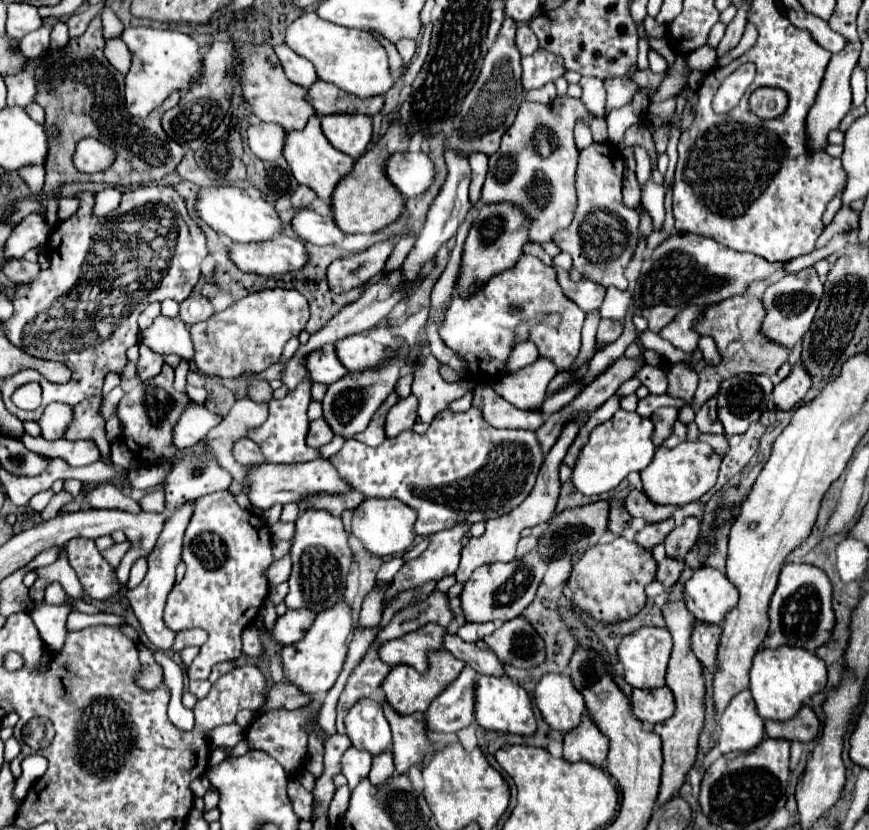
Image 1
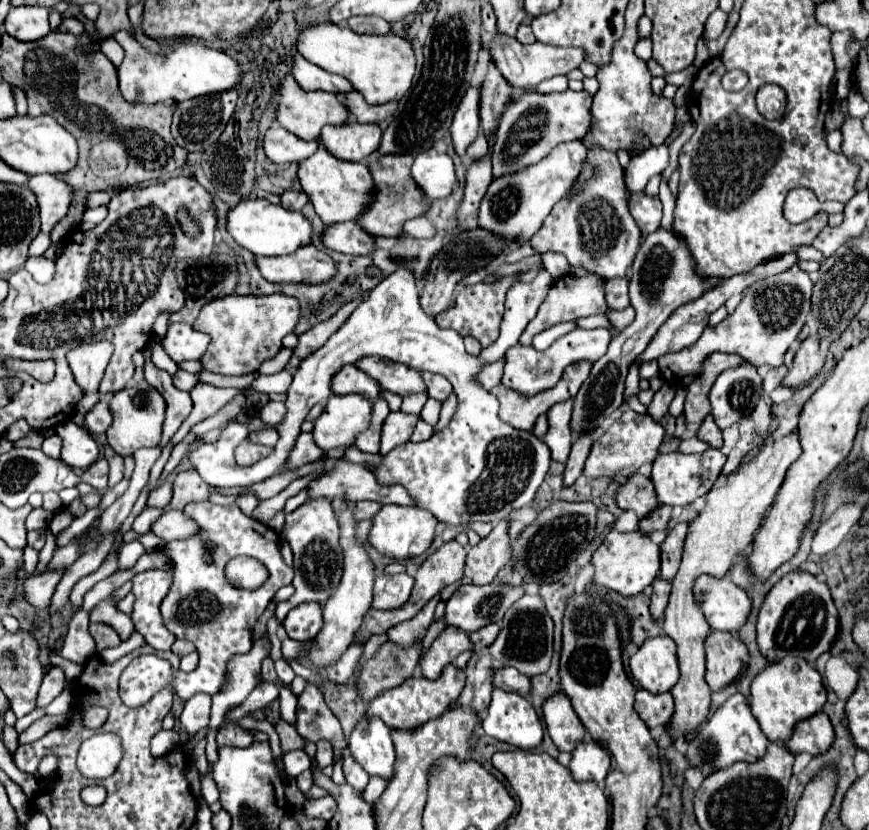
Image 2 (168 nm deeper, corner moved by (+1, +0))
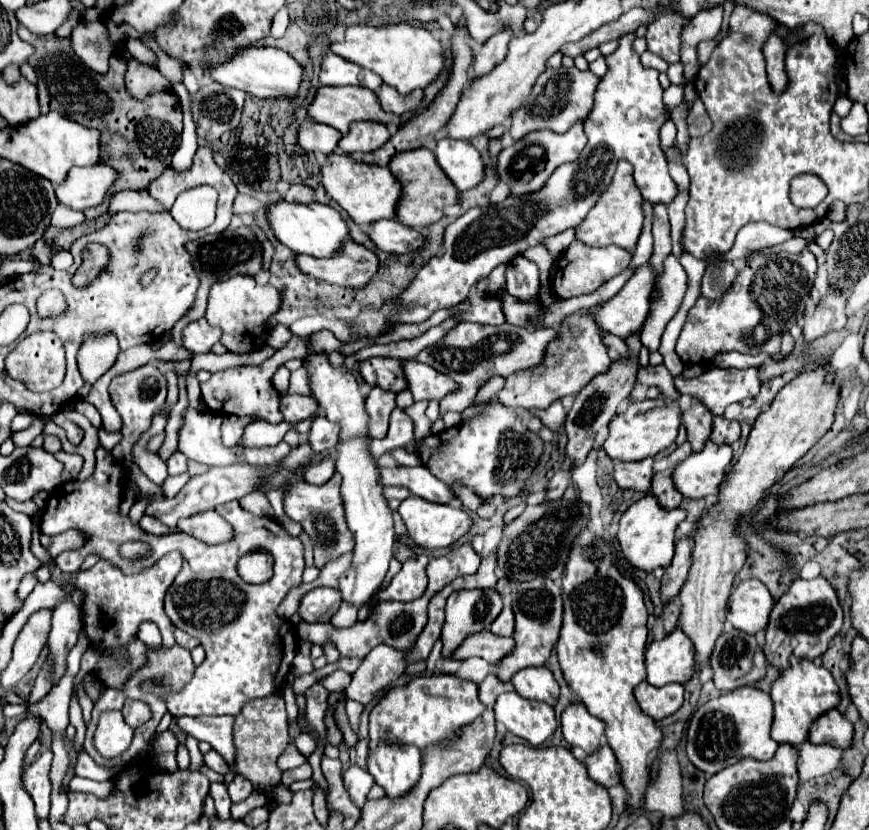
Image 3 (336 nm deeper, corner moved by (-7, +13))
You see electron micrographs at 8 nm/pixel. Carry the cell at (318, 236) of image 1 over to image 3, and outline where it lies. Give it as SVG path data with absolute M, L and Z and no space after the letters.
M398 220L372 222L372 226L366 234L376 244L376 248L380 248L384 252L394 252L394 254L414 252L424 242L424 236L418 230L408 228L408 226L400 224Z

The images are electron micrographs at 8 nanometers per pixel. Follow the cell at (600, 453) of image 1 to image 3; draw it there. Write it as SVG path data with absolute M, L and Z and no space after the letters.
M656 398L656 400L634 402L628 406L626 412L618 414L610 422L610 436L604 442L604 452L610 458L622 460L622 462L644 460L648 456L656 456L660 450L668 448L676 440L680 416L682 416L682 412L678 408L678 402L674 402L674 400Z

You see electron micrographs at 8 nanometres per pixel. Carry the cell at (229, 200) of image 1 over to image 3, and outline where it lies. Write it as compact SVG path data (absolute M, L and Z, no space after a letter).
M278 200L278 202L272 202L270 206L266 206L266 218L268 218L268 224L270 224L276 240L282 242L284 246L288 246L290 250L294 250L296 254L308 254L308 256L316 256L316 258L332 256L332 252L336 252L340 248L344 238L348 238L348 228L346 228L340 212L336 212L334 208L324 206L320 202L296 204L296 202Z

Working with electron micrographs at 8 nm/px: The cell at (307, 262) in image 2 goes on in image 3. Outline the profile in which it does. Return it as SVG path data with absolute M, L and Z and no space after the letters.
M344 240L342 246L344 248L340 248L330 258L312 258L304 254L296 254L294 264L300 272L324 282L332 282L348 288L364 286L376 274L378 268L376 254L372 254L370 250L366 250L364 246L352 240Z

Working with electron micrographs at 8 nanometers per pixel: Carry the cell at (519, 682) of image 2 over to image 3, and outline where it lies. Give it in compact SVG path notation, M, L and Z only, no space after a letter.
M530 666L518 670L512 678L512 684L516 692L524 698L536 698L550 706L554 706L558 700L558 682L546 666Z

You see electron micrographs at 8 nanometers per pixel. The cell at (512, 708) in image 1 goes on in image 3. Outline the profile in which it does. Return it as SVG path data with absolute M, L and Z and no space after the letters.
M516 692L498 696L494 712L496 720L504 724L506 730L530 742L532 746L540 746L558 728L552 706L540 700L526 700Z

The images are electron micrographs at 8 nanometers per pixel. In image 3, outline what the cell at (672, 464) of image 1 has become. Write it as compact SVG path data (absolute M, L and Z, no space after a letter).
M708 440L708 444L704 444L704 448L700 452L692 452L686 460L682 460L672 474L672 482L676 486L676 490L680 494L684 494L686 498L704 498L708 494L716 494L720 482L724 480L724 474L730 466L732 460L732 446L728 444L714 444Z

